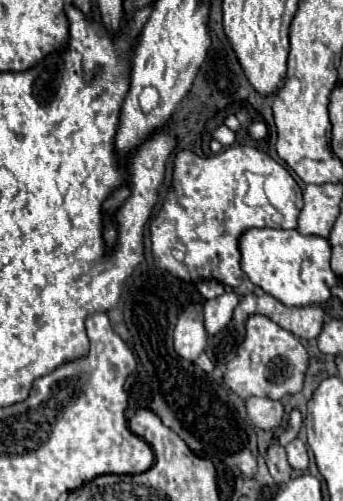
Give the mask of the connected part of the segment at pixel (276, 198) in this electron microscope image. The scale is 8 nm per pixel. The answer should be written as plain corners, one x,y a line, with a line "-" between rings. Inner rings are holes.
230,145
226,151
220,151
214,157
198,157
196,153
184,149
176,153
172,187
162,203
158,217
150,223
150,239
152,239
152,255
154,261
170,271
174,277
182,281
198,281
198,279
218,279
228,287
238,287
242,283
240,269
240,251
238,237
248,227
278,227
278,229
296,229
296,217
302,209
302,191
290,173
281,164
270,159
264,151
250,145
-
246,173
266,175
264,193
268,197
268,205
264,207
248,207
244,203
244,195
248,191

